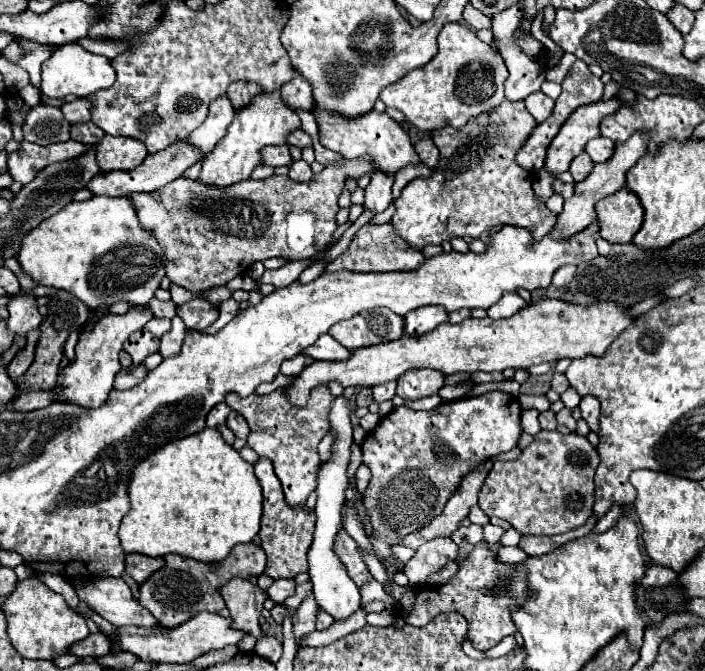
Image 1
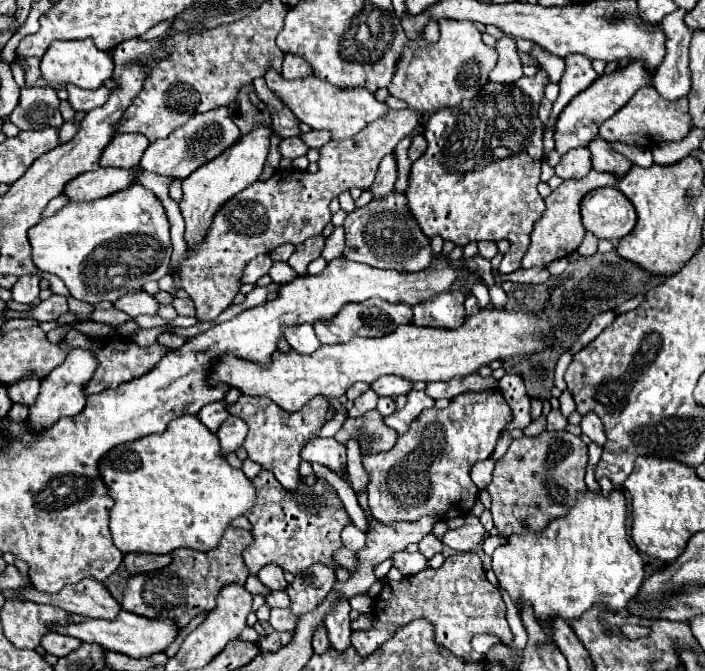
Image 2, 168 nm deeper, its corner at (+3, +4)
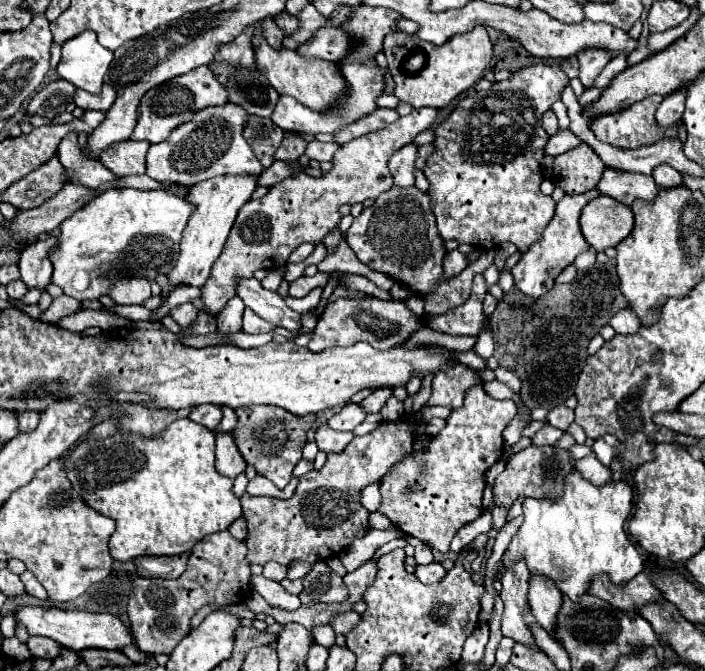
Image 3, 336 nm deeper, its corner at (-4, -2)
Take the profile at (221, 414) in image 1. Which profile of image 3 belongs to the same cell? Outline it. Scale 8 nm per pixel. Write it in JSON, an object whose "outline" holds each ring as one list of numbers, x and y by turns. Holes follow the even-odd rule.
{"outline":[[202,404,202,406,196,406,190,412,188,418,198,422,198,424,204,424,210,430,214,430,220,424,220,420,222,420,222,410,218,406,214,406,214,404]]}

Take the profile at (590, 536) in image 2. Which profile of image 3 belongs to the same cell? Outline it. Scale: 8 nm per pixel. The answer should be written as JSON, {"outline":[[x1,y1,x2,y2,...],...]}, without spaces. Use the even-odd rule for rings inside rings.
{"outline":[[572,470,560,498,524,500,524,524,512,538,504,562,510,566,524,560,532,572,550,576,560,592,568,594,574,602,588,592,590,578,596,574,610,574,614,584,626,582,644,570,644,560,638,548,624,532,632,500,632,488,626,480,616,478,604,486,594,486,584,480,578,470]]}

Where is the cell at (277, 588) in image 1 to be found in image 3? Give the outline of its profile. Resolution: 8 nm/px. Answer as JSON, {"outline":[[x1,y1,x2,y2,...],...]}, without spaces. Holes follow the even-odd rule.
{"outline":[[266,562,262,574,264,574,266,578,270,578,270,580,282,582,282,580,286,578,286,566,282,566,282,564,278,564,278,562]]}

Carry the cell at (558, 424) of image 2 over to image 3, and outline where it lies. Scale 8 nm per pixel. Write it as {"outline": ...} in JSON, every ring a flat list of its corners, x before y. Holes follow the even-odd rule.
{"outline":[[544,424,542,430,538,430,534,436,532,436,532,446,552,446,560,440,562,436,562,430,550,426,550,424]]}

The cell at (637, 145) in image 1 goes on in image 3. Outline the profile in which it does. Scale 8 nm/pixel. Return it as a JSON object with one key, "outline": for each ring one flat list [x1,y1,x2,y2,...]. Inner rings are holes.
{"outline":[[590,190,590,192,584,192,580,196,564,196,558,206,556,206,556,216,554,220,548,224,548,228,544,230,544,236,542,240,538,240,536,244,532,244,532,248,528,248,528,252,520,258,520,262,510,270,512,276,514,276,514,286,528,298,540,298,544,296,548,290,552,290,554,286,554,280,556,276,568,266,574,262,574,258,582,252,586,252,590,246,588,242,584,240,582,232,580,232,580,224,578,224,578,218,580,218,580,212,582,208,594,200,598,196,598,190]]}

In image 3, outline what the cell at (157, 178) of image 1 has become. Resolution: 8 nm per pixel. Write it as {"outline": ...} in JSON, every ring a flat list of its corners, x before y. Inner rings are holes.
{"outline":[[62,186,62,190,44,202,44,206,18,212,16,226,12,226,12,230,16,230,20,238,38,238,42,232,56,230,62,220,70,218,76,210,90,202,90,198,90,188,86,186]]}

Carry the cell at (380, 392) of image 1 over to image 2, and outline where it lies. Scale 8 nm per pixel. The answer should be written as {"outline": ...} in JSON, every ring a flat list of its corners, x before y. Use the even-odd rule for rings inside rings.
{"outline":[[369,388,367,392,363,392,363,394,355,400,353,408,349,410,349,416,351,416,351,418,359,418,359,416,363,416,365,412,375,410,375,406,377,406,377,398,379,398,379,396]]}

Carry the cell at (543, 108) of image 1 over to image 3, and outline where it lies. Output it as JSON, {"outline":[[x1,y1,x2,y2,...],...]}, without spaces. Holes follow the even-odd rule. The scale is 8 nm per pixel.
{"outline":[[552,110,544,112,544,116,542,116,542,126,544,126,544,130,546,130,548,136,554,136,554,134,558,132,558,120,556,120,556,116,554,116]]}

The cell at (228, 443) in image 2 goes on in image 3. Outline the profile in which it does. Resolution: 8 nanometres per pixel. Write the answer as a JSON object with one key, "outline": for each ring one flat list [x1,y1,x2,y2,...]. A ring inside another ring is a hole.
{"outline":[[230,432,216,434,216,470,230,480,234,480,238,474,246,470,246,462,236,450,236,444]]}

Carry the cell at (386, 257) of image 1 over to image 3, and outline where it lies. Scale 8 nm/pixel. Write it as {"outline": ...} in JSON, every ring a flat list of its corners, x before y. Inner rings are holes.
{"outline":[[416,186,408,188,390,188,380,194,370,208,364,208,358,218,354,218,348,236,348,246,354,250,356,258,366,264,370,270,382,272,394,278,404,288,416,292,424,298,424,316,432,318,438,314,446,314,448,310,464,304,470,294,472,278,482,274,494,262,494,250,480,252,478,260,470,262,468,270,446,278,442,270,442,262,446,256,444,240,436,228,436,216,430,208,430,196,420,192]]}

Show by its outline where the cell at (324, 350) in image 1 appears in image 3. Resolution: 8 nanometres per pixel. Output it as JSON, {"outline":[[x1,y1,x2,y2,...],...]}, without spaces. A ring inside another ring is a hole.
{"outline":[[240,278,236,284,236,294,264,320,290,330,294,336,298,334,300,314,290,310,276,292,264,290,256,278]]}

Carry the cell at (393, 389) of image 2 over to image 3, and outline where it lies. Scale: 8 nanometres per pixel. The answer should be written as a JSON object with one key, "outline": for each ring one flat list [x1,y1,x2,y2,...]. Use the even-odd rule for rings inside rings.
{"outline":[[380,388,380,390,374,390,368,398,364,398,362,402,360,402,360,406,362,406,362,410,364,412,380,412,380,408,384,406,384,402,388,400,392,396,392,390,384,390,384,388]]}

